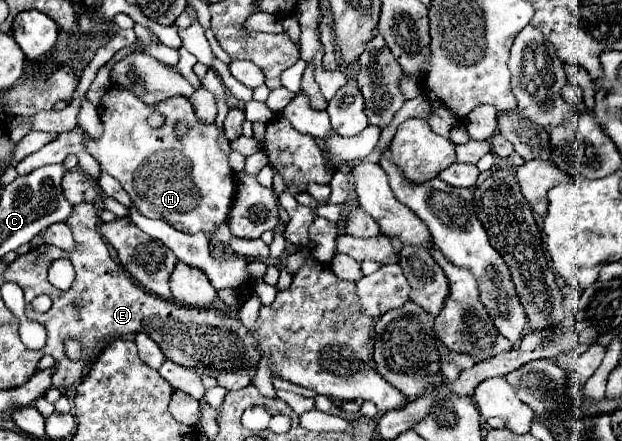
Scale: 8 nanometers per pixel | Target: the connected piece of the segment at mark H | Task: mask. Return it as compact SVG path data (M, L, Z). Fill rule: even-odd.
M112 86L102 96L102 124L104 134L100 140L86 136L86 150L100 162L104 172L122 184L132 198L132 206L146 218L170 222L180 232L204 232L210 238L210 246L220 246L216 232L228 222L234 200L234 172L228 166L228 154L218 144L220 130L216 122L200 122L188 98L178 96L156 106L146 106L128 90ZM154 112L166 118L162 128L148 124L148 116ZM178 120L190 126L188 136L182 140L174 134Z

